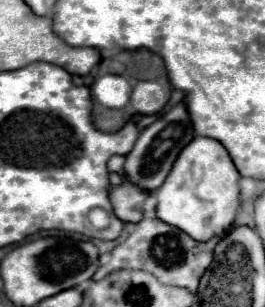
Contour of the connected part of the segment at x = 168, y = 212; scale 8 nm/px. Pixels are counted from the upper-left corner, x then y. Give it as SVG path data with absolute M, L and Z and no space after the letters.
M194 137L180 151L176 165L172 165L172 173L168 173L164 185L156 191L156 215L164 223L182 229L196 241L208 241L214 235L222 235L232 227L240 205L238 179L240 173L236 173L228 151L216 139Z

